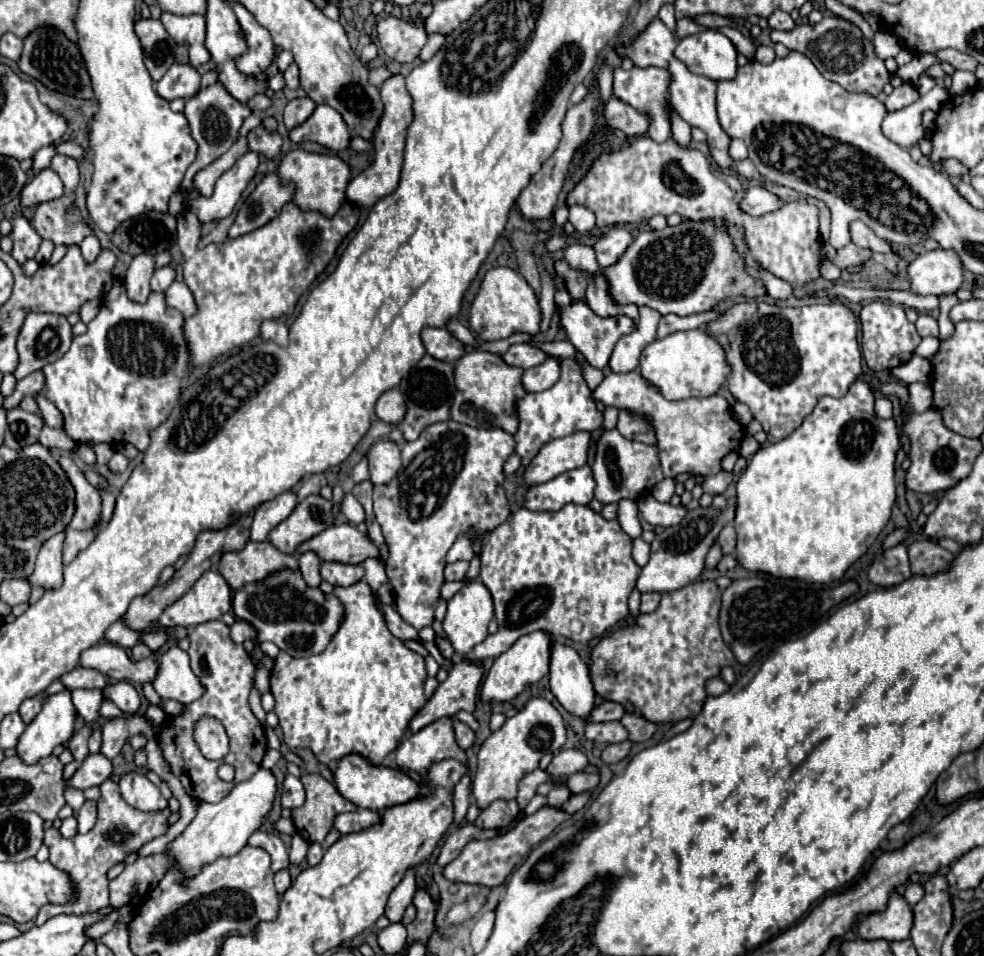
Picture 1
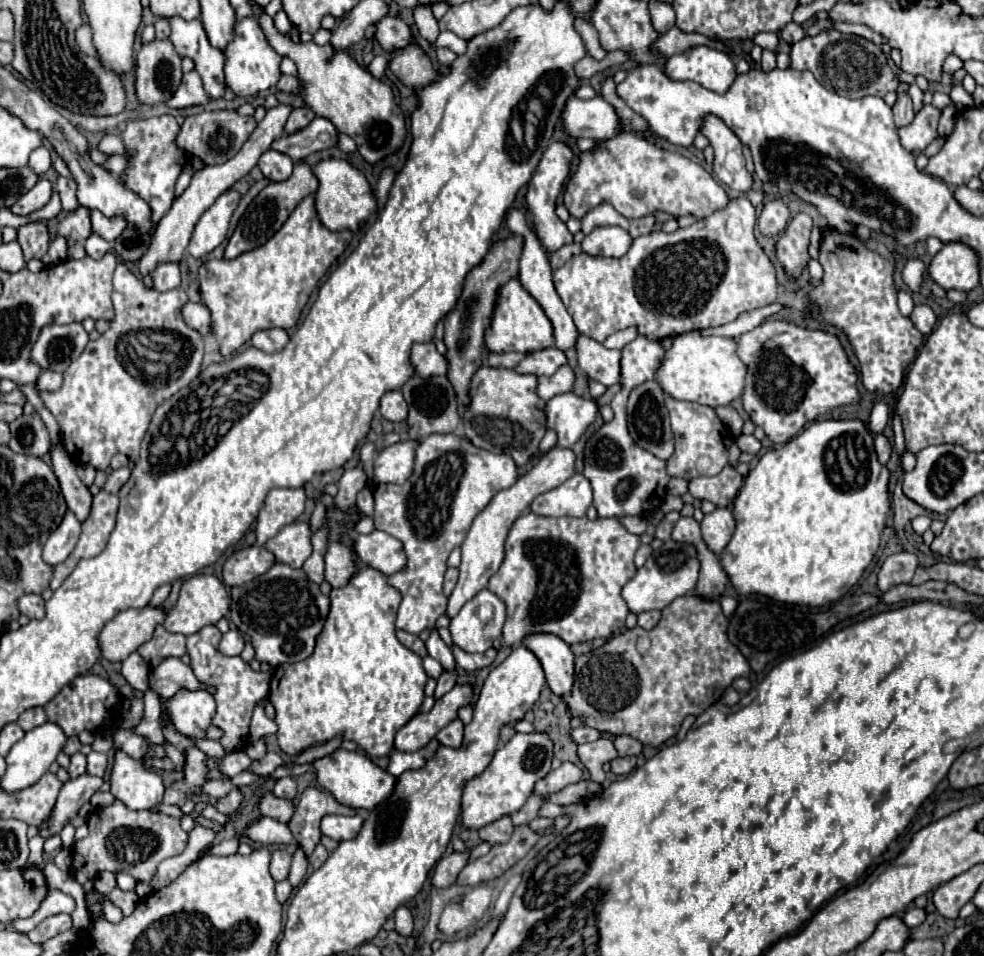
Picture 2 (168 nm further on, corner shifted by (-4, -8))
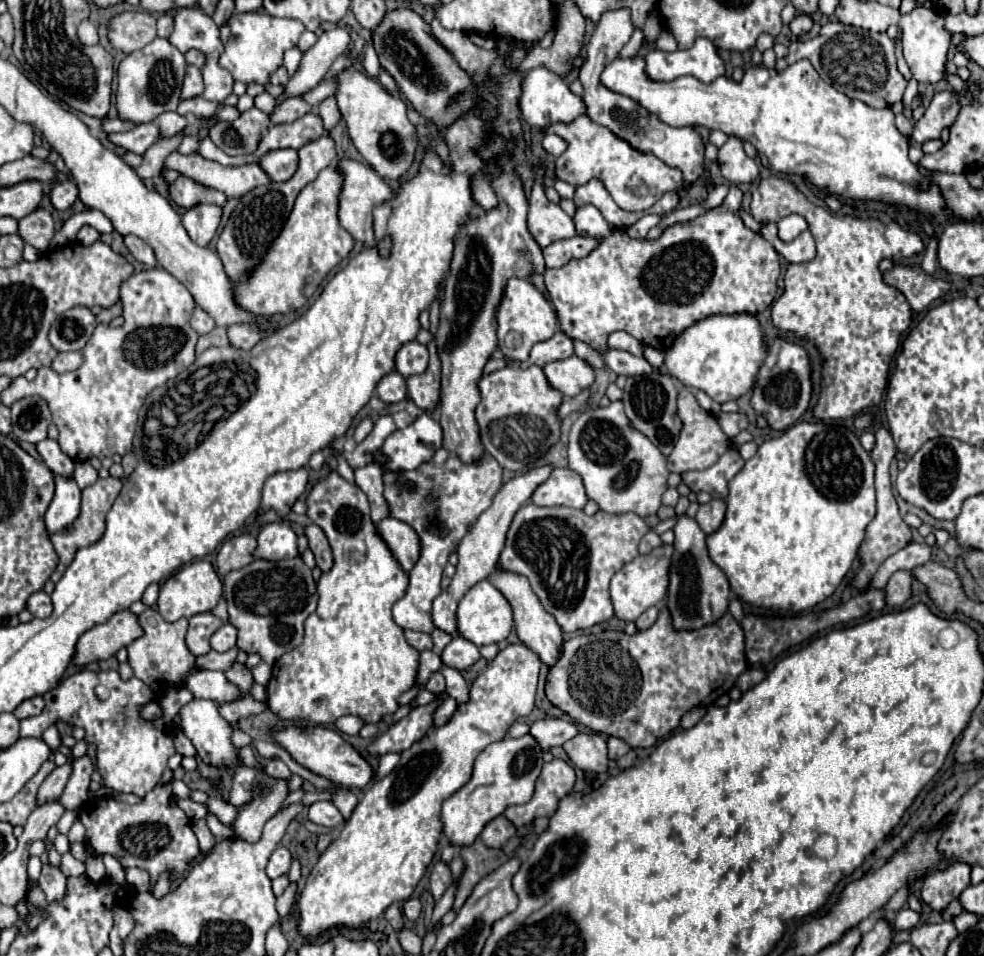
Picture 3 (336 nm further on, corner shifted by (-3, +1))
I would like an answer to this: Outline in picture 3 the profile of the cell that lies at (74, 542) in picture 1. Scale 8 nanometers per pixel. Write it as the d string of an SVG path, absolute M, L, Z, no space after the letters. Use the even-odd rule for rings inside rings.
M107 477L107 479L97 479L97 483L95 483L95 485L91 485L91 487L83 489L81 515L77 517L77 523L73 523L73 527L69 527L69 529L65 529L65 531L61 531L61 533L57 533L57 535L53 535L53 537L51 537L51 541L53 541L53 545L55 545L55 551L57 551L57 555L59 555L59 565L57 565L57 569L55 569L53 577L51 577L51 581L53 581L53 583L57 583L57 581L61 579L63 571L65 571L65 569L67 569L67 565L73 561L73 555L77 553L77 549L93 545L93 543L103 535L103 531L105 531L105 515L107 515L109 507L113 505L115 497L119 495L121 487L123 487L123 485L121 485L121 481L119 481L119 479Z

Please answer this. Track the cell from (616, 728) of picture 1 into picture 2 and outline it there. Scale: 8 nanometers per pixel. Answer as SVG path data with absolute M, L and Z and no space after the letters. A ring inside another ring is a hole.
M598 738L596 742L588 742L578 746L578 760L588 768L590 778L598 784L604 782L604 762L610 762L618 756L610 738Z

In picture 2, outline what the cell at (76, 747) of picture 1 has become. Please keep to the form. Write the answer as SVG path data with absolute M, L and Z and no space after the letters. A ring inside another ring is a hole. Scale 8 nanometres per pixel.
M76 752L72 758L70 758L70 766L68 766L68 774L70 774L70 780L82 776L86 772L86 756Z

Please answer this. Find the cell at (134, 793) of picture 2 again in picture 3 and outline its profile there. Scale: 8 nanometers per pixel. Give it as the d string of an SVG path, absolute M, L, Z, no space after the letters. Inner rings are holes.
M77 671L63 679L53 691L43 695L45 709L37 717L21 721L21 737L41 737L41 733L55 723L55 719L83 727L85 739L97 745L97 769L103 783L121 793L133 793L145 797L167 769L167 759L175 753L169 733L157 731L149 721L139 717L139 707L155 699L153 691L131 677L123 681L117 671Z

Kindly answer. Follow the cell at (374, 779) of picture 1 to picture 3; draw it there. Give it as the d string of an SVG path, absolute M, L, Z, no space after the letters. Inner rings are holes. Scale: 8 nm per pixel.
M289 727L289 729L283 729L275 735L275 741L279 741L289 753L291 757L303 765L305 769L337 783L337 785L343 785L347 789L365 789L371 779L373 779L373 769L371 765L333 729L325 729L325 727L315 727L313 733L309 733L309 727L307 729L301 729L301 727Z

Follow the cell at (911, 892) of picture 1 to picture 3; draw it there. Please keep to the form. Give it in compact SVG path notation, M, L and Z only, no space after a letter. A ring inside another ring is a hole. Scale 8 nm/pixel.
M903 907L903 909L897 913L893 927L895 927L897 931L901 931L901 929L911 931L917 923L919 923L919 913L913 911L913 909L909 909L909 907Z

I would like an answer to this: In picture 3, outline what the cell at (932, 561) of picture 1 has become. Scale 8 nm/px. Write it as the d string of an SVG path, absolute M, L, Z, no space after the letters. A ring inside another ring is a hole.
M897 571L891 575L887 583L887 605L903 605L911 597L911 573L909 571Z

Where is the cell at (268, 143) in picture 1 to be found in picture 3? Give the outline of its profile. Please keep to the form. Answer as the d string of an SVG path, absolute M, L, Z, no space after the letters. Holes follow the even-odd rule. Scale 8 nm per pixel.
M275 149L263 155L261 169L271 177L271 181L287 181L297 171L297 151L295 149Z

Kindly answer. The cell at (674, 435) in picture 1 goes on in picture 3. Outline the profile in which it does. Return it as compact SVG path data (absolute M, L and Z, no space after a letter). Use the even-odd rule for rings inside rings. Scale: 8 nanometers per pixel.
M681 389L679 391L679 395L677 395L677 415L679 415L683 427L681 427L681 435L679 435L679 441L677 441L675 449L667 457L669 459L669 463L667 463L669 471L685 473L685 471L691 471L691 469L711 467L729 449L729 437L721 431L717 419L711 413L707 413L705 409L701 409L701 405L697 403L697 397L691 389Z

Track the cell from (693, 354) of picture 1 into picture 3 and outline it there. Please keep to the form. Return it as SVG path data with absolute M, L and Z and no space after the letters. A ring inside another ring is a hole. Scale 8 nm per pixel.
M711 315L687 327L673 341L667 349L665 367L685 387L705 391L713 401L725 403L751 391L761 359L765 359L765 341L753 315Z

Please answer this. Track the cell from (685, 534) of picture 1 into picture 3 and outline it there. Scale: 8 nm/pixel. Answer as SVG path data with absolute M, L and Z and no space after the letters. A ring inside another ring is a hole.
M661 545L647 555L639 555L631 563L627 563L619 573L611 579L611 601L615 607L615 617L623 621L635 621L651 605L657 605L665 599L669 589L669 565L673 557L673 545Z

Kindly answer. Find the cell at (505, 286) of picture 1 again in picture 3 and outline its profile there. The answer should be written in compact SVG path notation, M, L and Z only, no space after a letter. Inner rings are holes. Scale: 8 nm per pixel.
M517 277L507 281L503 301L497 311L497 325L499 325L497 327L499 349L503 351L507 359L513 359L513 361L525 361L535 343L549 339L557 331L557 319L555 319L555 313L549 301L537 291L537 287L533 287L533 283L529 283L527 279L517 279ZM509 333L517 335L517 347L509 347L505 343Z

